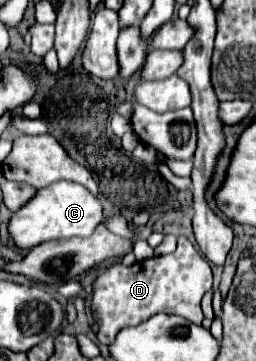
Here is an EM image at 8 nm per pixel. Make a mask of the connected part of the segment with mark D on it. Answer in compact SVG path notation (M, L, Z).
M179 236L179 244L173 254L153 256L145 262L135 262L133 266L111 266L93 282L91 316L99 326L97 340L101 344L109 344L123 326L137 326L159 312L183 316L201 324L201 298L207 290L211 290L211 282L213 276L209 262L185 236Z

